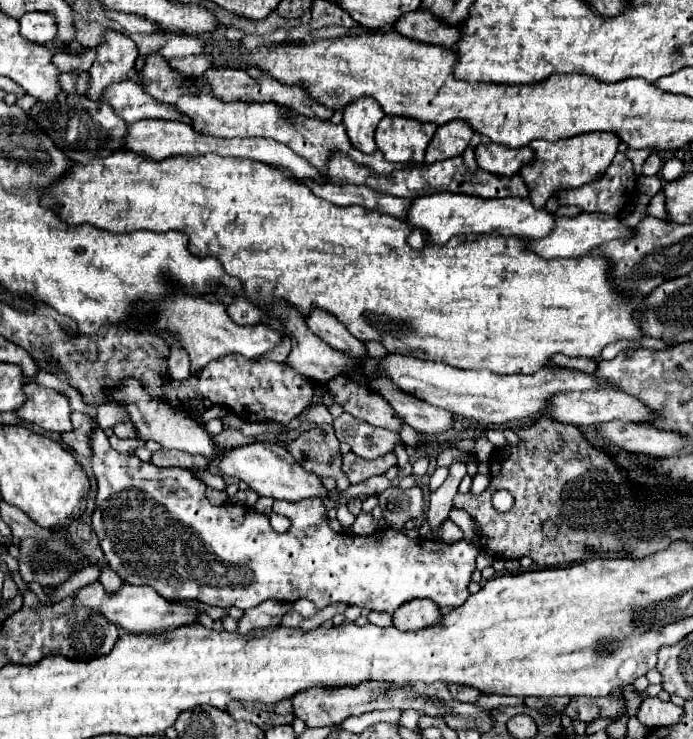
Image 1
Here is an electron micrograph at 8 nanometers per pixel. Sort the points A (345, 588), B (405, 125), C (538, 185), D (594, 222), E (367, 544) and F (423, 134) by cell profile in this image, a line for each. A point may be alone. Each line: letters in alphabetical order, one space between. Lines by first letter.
A E
B F
C
D

